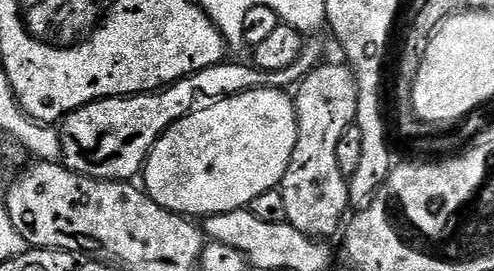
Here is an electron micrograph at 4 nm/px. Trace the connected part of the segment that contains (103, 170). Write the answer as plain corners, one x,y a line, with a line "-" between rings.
305,49
290,65
290,69
284,69
278,73
267,73
253,69
251,66
243,67
240,63
225,61
216,64
215,67
188,75
185,79
179,79
177,83
164,88
163,91
154,91
150,95
126,95
123,99
96,99
93,103
79,107
77,111
69,111
64,116
58,127
58,159
68,171
90,177
91,179
118,179
132,181
143,172
144,162
152,151
152,146
169,131
179,119
185,119
193,111
210,109
210,105
218,105
218,101
226,101
235,95
241,95
247,91
255,91
257,88
292,89
307,77
318,66
318,59
312,49

